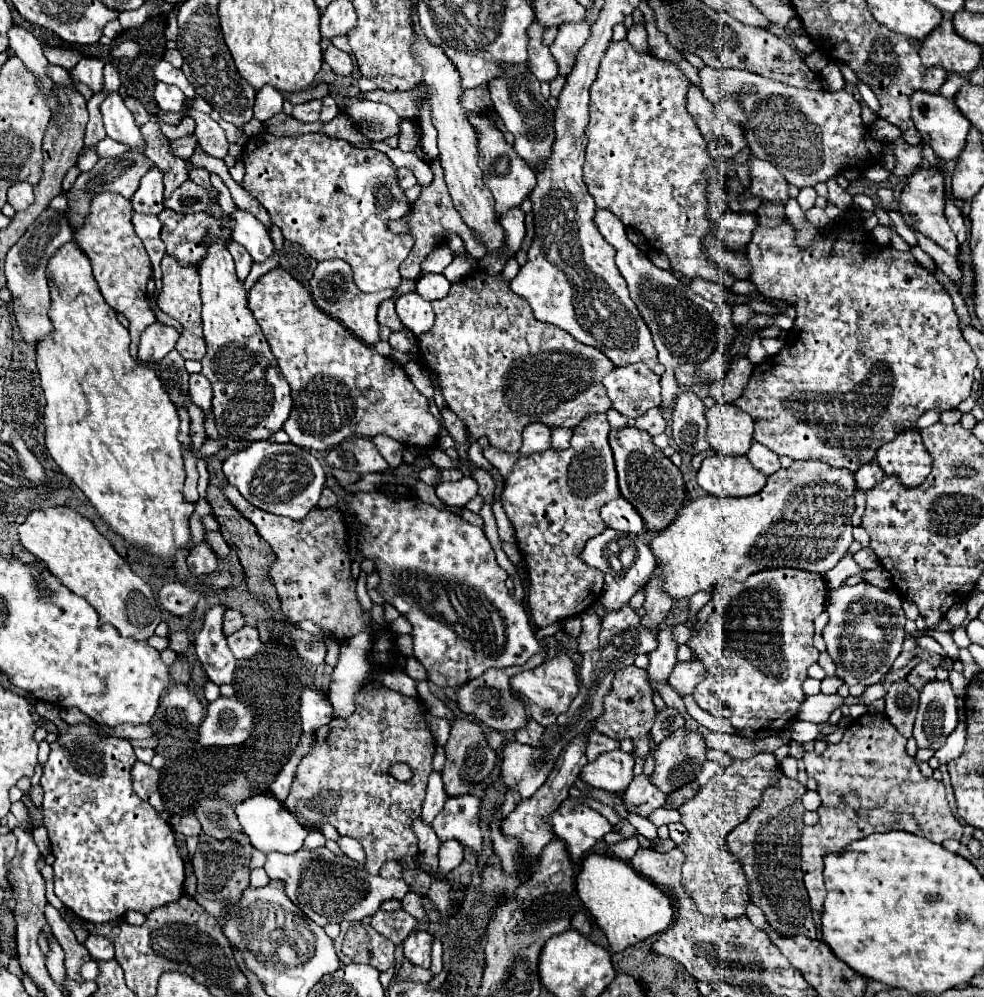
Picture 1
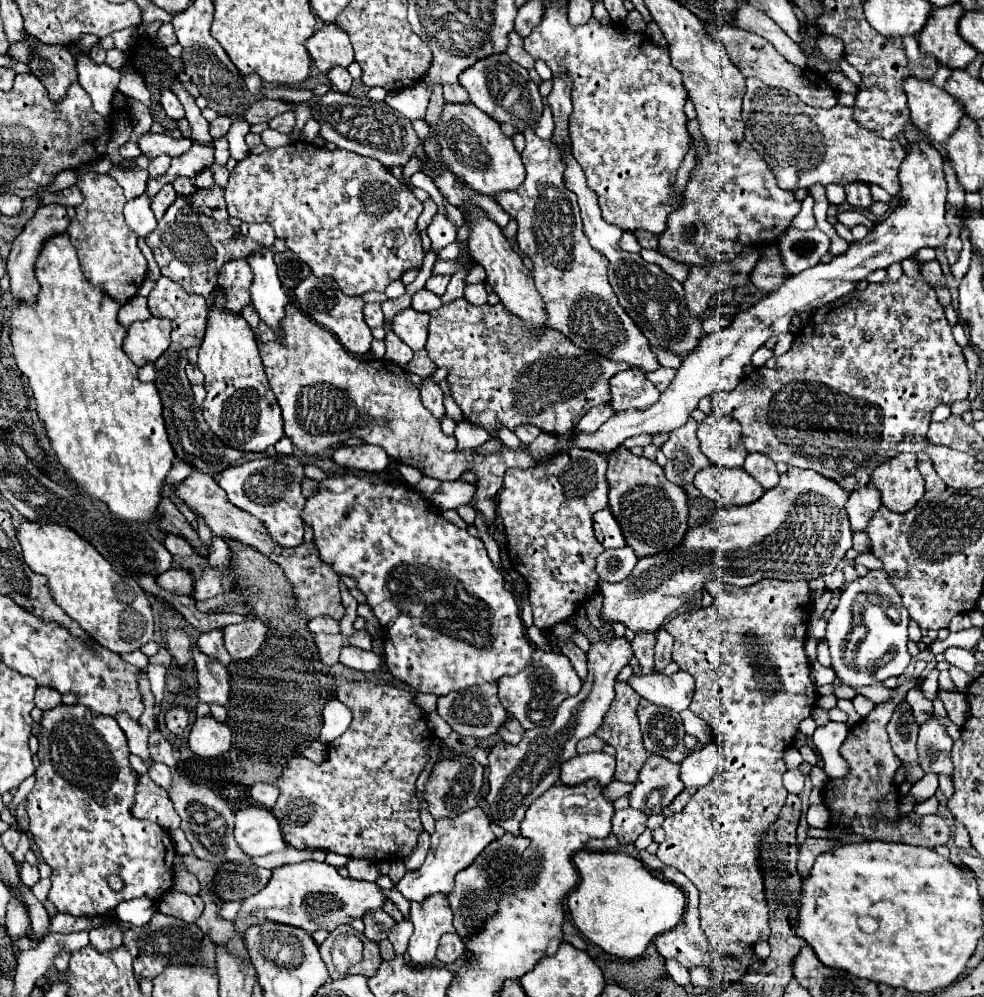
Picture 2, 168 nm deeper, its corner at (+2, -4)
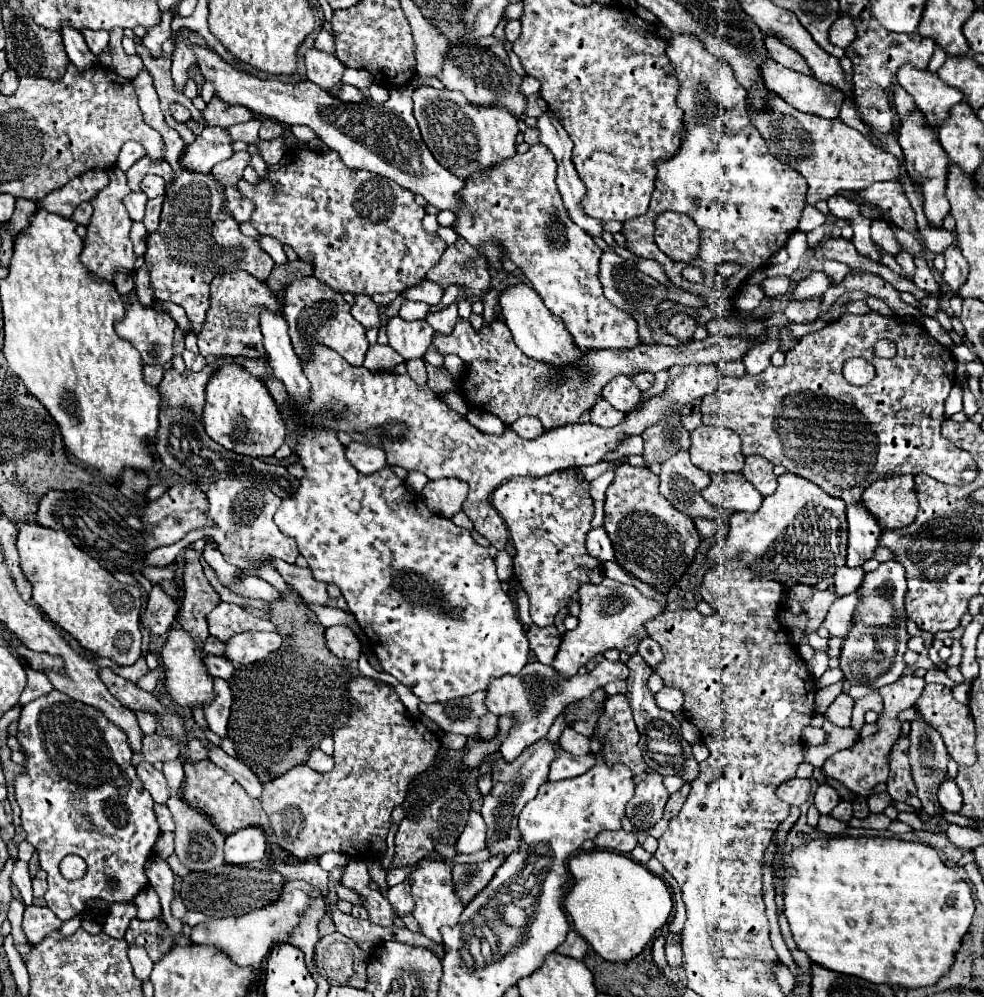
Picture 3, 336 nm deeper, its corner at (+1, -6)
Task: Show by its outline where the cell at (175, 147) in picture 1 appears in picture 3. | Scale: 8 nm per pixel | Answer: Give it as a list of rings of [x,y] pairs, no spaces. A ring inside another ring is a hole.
[[[147,175],[147,177],[141,181],[141,191],[143,191],[149,199],[155,199],[155,197],[163,195],[163,193],[165,193],[165,181],[163,181],[163,177]]]

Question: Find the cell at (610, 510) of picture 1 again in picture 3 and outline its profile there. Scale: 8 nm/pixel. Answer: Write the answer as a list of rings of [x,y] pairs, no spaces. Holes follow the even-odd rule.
[[[603,527],[591,529],[587,533],[585,549],[589,549],[589,555],[601,563],[613,561],[613,545],[611,545],[611,539],[607,537],[607,531]]]

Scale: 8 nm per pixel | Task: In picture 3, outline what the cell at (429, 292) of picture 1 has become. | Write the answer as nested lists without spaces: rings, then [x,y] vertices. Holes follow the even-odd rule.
[[[403,301],[403,305],[399,307],[399,317],[405,321],[417,321],[417,319],[425,319],[427,317],[427,309],[429,305],[419,303],[419,301]]]

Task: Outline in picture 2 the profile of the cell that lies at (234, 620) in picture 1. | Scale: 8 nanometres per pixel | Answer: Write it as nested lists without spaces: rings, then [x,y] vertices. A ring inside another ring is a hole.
[[[220,627],[220,629],[212,629],[212,631],[208,631],[208,633],[202,633],[200,635],[200,639],[198,639],[198,647],[200,647],[200,651],[202,653],[206,653],[208,657],[216,657],[216,659],[220,659],[224,665],[228,665],[230,663],[230,655],[228,655],[228,651],[226,651],[226,647],[224,647],[224,629]]]

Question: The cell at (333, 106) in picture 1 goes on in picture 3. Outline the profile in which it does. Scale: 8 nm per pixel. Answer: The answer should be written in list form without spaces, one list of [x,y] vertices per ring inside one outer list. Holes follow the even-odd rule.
[[[293,125],[291,133],[295,135],[297,141],[303,141],[303,143],[309,143],[309,141],[315,139],[315,133],[309,127],[305,127],[305,125]]]

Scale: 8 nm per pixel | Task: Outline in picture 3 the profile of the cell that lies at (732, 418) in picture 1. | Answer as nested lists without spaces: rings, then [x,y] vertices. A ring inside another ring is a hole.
[[[701,425],[691,431],[691,449],[689,449],[693,465],[703,469],[705,473],[727,473],[741,471],[743,455],[739,435],[727,427],[711,427]]]

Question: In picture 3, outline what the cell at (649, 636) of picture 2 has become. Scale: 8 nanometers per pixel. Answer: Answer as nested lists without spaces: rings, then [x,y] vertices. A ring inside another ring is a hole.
[[[633,655],[627,661],[629,667],[629,679],[627,679],[627,693],[625,697],[629,699],[631,711],[633,711],[633,719],[635,725],[639,729],[639,749],[643,751],[643,759],[649,765],[651,771],[657,771],[661,775],[677,775],[681,777],[685,783],[695,781],[695,777],[699,775],[699,763],[695,761],[693,753],[691,753],[691,745],[681,737],[681,729],[679,729],[679,721],[673,717],[673,713],[669,711],[661,711],[655,705],[653,695],[647,689],[647,679],[653,673],[651,667],[643,661],[641,655]]]

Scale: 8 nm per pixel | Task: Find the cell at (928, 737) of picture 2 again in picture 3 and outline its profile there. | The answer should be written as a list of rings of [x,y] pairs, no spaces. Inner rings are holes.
[[[947,779],[941,783],[939,787],[939,803],[947,813],[959,813],[963,799],[961,799],[961,791],[957,789],[957,783],[953,779]]]

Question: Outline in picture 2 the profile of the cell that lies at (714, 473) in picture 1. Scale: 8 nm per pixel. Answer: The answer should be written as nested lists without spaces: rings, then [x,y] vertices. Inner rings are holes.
[[[708,465],[698,471],[694,485],[704,497],[720,505],[748,505],[762,497],[764,489],[742,467],[716,467]]]

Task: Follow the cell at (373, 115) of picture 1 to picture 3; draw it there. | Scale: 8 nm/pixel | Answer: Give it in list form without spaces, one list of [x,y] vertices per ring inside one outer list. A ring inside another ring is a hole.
[[[193,47],[199,59],[199,69],[205,79],[215,83],[217,95],[229,105],[243,105],[257,114],[277,119],[285,125],[307,125],[315,131],[315,135],[333,151],[339,153],[343,163],[351,169],[367,169],[379,173],[387,179],[393,179],[401,187],[409,189],[425,197],[427,203],[441,209],[457,209],[459,199],[457,191],[461,191],[463,181],[453,177],[447,169],[443,169],[427,145],[421,139],[417,121],[413,117],[413,101],[411,101],[411,85],[393,87],[391,99],[385,103],[365,101],[359,105],[343,103],[329,93],[321,93],[321,89],[311,81],[299,83],[283,83],[278,79],[257,79],[249,73],[241,73],[233,69],[227,61],[223,61],[217,53],[205,47]]]

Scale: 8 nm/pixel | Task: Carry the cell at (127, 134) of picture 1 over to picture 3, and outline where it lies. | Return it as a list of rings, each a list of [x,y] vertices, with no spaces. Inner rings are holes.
[[[61,25],[61,39],[63,39],[63,47],[65,47],[69,61],[77,65],[77,69],[83,71],[85,67],[97,65],[97,57],[89,51],[89,47],[85,45],[77,29],[73,29],[71,25]]]

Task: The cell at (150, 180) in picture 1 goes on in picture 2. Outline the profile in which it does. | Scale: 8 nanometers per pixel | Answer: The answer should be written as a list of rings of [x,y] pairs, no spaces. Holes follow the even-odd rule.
[[[194,143],[188,153],[172,159],[170,169],[164,175],[160,175],[160,179],[148,179],[148,187],[146,187],[148,199],[154,199],[154,195],[160,191],[160,187],[164,187],[166,183],[172,183],[176,177],[180,177],[180,175],[194,177],[200,169],[204,169],[212,163],[214,163],[214,147]]]

